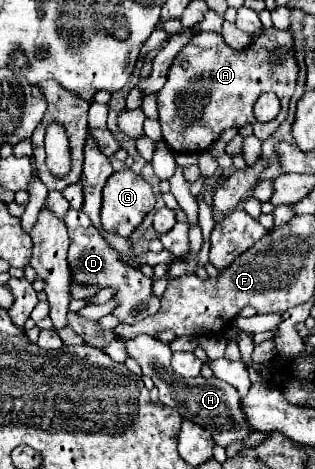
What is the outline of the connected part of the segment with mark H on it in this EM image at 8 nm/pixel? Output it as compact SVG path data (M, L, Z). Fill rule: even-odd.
M137 335L133 339L123 339L123 343L125 343L127 355L133 357L141 365L143 375L153 379L155 387L159 389L161 405L167 405L167 407L179 411L181 417L209 429L213 433L213 439L217 445L227 447L235 441L247 439L247 435L251 431L249 431L249 427L245 427L245 417L241 415L241 397L235 387L227 385L225 381L221 381L217 377L185 379L185 377L173 373L171 365L169 365L169 345L157 341L151 335Z

